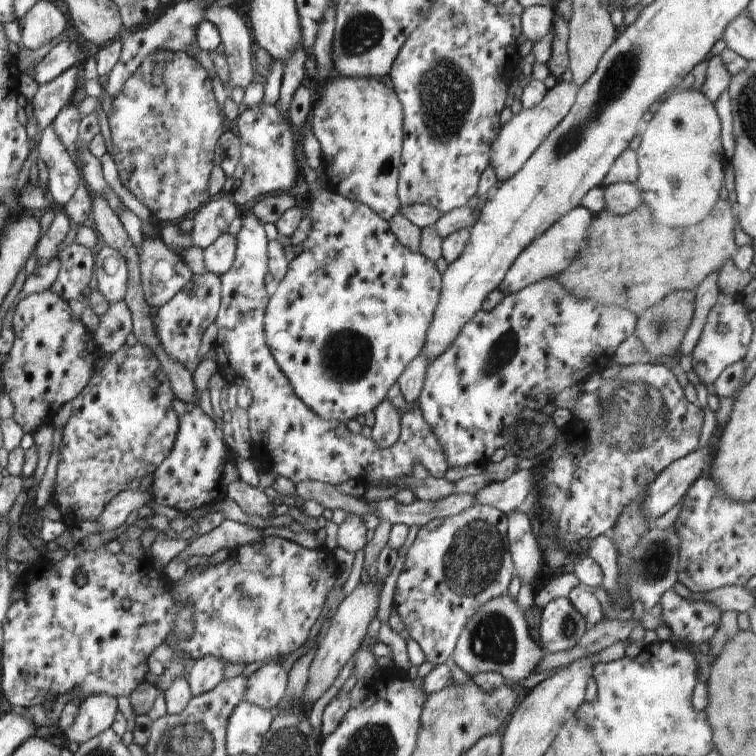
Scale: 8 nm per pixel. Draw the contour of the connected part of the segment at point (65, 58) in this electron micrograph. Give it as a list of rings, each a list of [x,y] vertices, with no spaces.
[[[70,39],[62,40],[35,66],[34,80],[44,84],[54,80],[61,72],[67,71],[71,66],[79,63],[80,48]]]

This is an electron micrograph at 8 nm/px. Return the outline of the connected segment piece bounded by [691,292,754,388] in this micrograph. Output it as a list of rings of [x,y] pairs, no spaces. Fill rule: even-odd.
[[[720,292],[717,301],[706,317],[700,338],[691,352],[693,358],[692,370],[696,372],[699,380],[705,386],[710,388],[725,368],[743,360],[744,355],[747,353],[754,327],[748,314],[749,311],[743,305],[740,297],[733,299],[732,296]]]

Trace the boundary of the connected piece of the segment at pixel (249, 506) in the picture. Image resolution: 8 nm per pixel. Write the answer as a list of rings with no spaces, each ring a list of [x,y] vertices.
[[[237,478],[228,486],[226,496],[232,498],[246,514],[268,518],[269,512],[272,512],[271,500],[258,487],[247,485],[242,479]]]

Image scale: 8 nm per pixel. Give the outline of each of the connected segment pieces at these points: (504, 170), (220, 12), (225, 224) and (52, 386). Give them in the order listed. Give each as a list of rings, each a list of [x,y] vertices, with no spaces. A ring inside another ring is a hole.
[[[558,80],[555,86],[547,90],[545,97],[531,109],[522,109],[518,114],[512,115],[504,125],[500,127],[494,142],[491,144],[490,160],[496,173],[498,184],[511,179],[521,166],[534,154],[544,139],[560,124],[560,121],[568,114],[574,104],[578,87],[570,82]]]
[[[210,3],[204,16],[220,33],[229,66],[228,94],[234,86],[247,87],[257,78],[251,50],[254,40],[248,26],[231,6],[218,3]]]
[[[229,196],[206,202],[193,218],[190,240],[195,247],[208,248],[221,234],[228,232],[230,223],[238,215]]]
[[[51,288],[19,300],[12,324],[15,341],[1,370],[2,382],[5,382],[4,390],[8,392],[8,396],[15,406],[12,418],[25,433],[32,435],[40,424],[52,424],[52,416],[62,404],[79,396],[92,378],[92,370],[94,370],[96,360],[100,358],[100,350],[94,342],[92,332],[82,322],[82,318],[74,314],[68,303],[59,294],[52,292]]]

